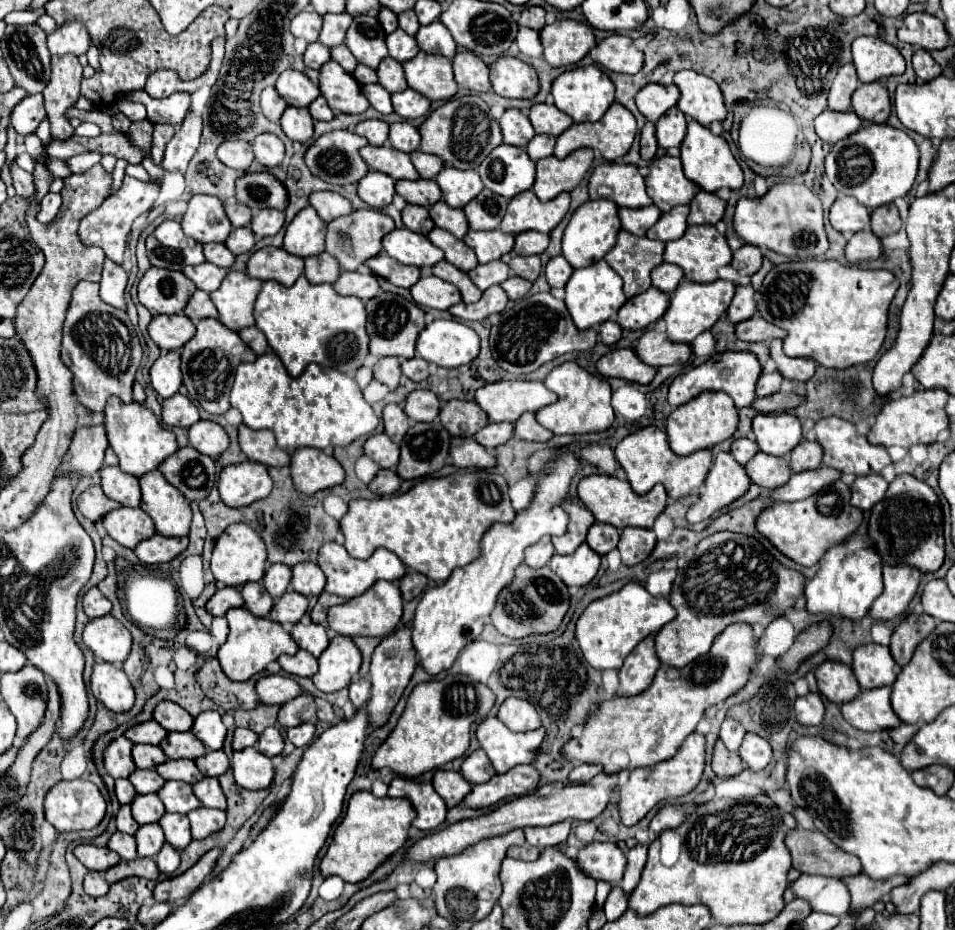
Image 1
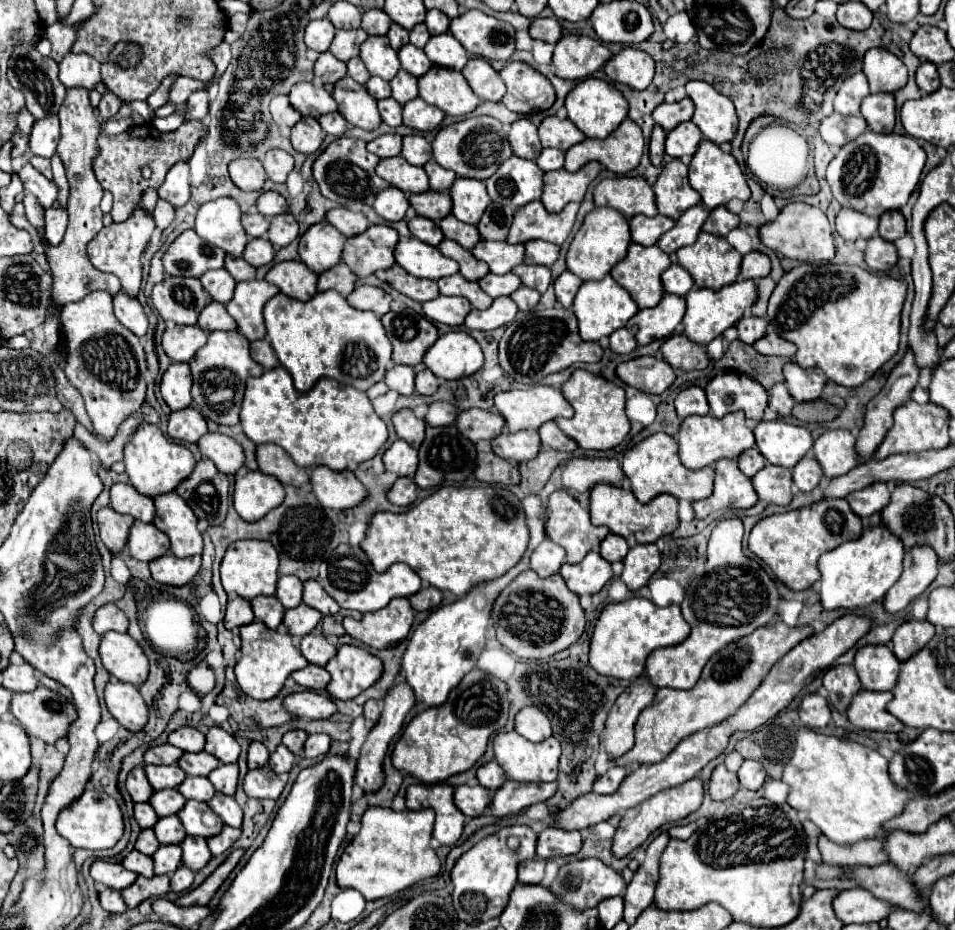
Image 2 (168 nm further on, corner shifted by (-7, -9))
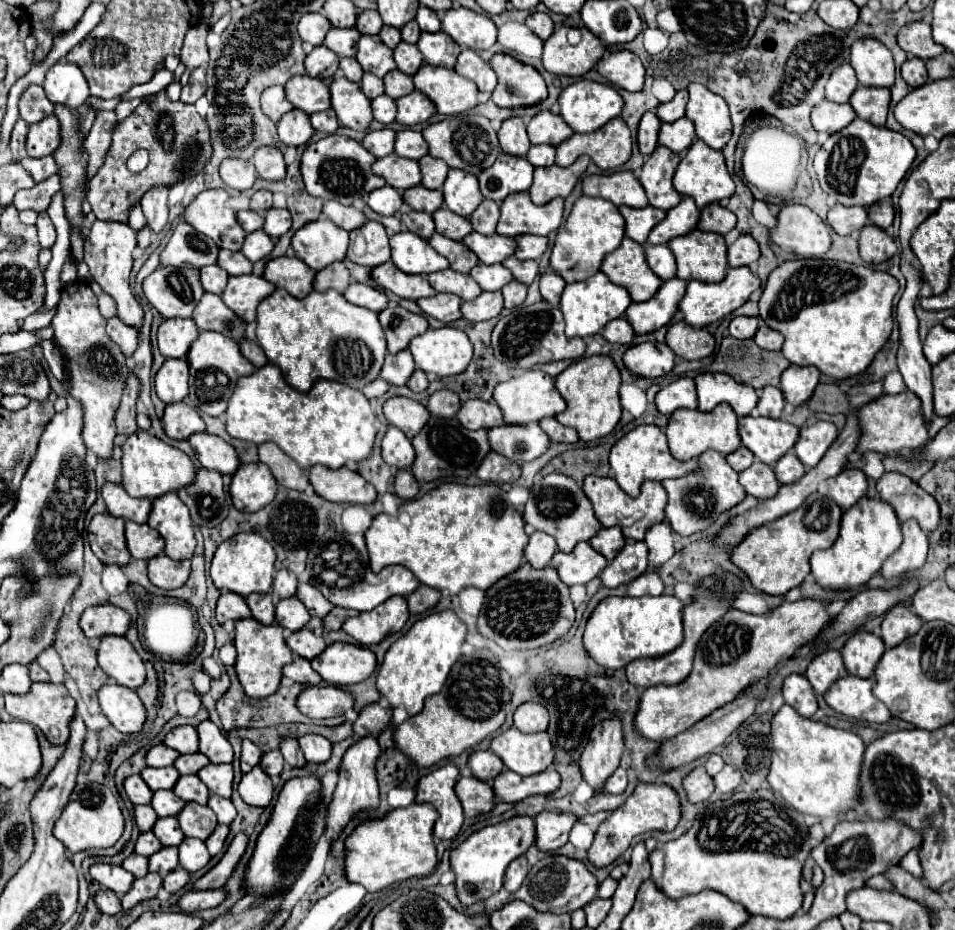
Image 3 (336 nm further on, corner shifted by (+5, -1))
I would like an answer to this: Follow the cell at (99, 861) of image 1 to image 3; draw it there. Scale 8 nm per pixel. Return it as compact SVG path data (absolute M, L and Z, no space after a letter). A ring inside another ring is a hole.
M96 863L90 867L90 875L100 883L106 885L110 891L114 891L118 897L126 895L134 883L134 875L130 875L120 865L108 865L108 863Z

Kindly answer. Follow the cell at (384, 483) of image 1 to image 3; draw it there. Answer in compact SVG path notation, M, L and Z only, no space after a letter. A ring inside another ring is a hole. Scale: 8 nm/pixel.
M398 471L396 477L394 477L394 491L398 497L402 499L414 499L416 493L418 493L420 485L418 481L414 479L412 471Z

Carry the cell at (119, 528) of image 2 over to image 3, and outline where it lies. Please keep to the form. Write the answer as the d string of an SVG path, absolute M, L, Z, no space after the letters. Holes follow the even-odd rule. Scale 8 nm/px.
M94 515L88 525L88 543L106 565L126 567L132 561L124 539L124 521L112 515Z

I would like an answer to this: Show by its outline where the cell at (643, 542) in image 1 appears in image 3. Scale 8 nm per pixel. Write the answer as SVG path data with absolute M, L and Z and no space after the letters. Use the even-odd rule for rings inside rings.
M628 541L616 559L600 573L602 585L620 587L648 569L648 547L644 541Z

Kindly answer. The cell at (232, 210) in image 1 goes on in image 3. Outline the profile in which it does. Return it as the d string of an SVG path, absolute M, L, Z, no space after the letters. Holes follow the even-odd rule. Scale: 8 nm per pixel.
M238 211L238 223L246 233L258 231L264 225L264 213L262 211Z

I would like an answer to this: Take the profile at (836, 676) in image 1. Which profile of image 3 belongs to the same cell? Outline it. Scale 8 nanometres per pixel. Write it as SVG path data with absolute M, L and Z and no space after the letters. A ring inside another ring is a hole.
M834 649L816 655L806 669L806 677L818 693L824 693L842 675L846 675L846 669L840 653Z

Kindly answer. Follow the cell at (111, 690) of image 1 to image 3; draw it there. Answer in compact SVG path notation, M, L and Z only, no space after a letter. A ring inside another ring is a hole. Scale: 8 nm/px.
M106 683L100 693L100 707L108 721L122 733L138 733L146 723L146 709L136 691L118 683Z

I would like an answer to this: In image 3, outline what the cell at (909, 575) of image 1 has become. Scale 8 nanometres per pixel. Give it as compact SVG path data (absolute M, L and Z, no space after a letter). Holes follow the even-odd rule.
M908 519L902 523L904 543L882 563L880 573L884 577L902 577L908 571L920 569L926 561L928 553L928 535L920 529L916 519Z

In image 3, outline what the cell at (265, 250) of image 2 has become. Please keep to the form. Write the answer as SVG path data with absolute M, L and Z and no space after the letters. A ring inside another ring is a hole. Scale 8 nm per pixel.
M258 229L258 231L250 233L250 235L246 235L242 253L244 253L252 263L256 263L256 261L268 257L268 255L272 253L272 249L274 249L274 241L272 241L262 229Z

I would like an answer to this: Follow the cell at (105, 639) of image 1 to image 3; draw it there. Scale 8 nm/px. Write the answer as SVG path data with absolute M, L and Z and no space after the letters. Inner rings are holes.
M108 635L100 641L98 663L118 685L138 689L146 681L146 669L140 655L126 641L126 637Z

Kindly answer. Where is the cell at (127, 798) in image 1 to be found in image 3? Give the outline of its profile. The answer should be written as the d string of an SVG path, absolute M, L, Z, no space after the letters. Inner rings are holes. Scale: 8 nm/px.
M136 807L134 815L136 815L136 823L138 823L142 833L152 831L152 827L154 827L154 823L158 819L158 815L156 815L156 811L152 807Z

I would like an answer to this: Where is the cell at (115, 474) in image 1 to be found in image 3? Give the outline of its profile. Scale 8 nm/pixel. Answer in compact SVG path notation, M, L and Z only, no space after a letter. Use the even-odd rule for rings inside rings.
M106 483L102 487L102 497L108 505L108 513L114 517L122 517L126 521L134 521L134 523L146 523L150 509L152 509L152 501L148 499L134 499L130 497L122 485L114 485L114 483Z

